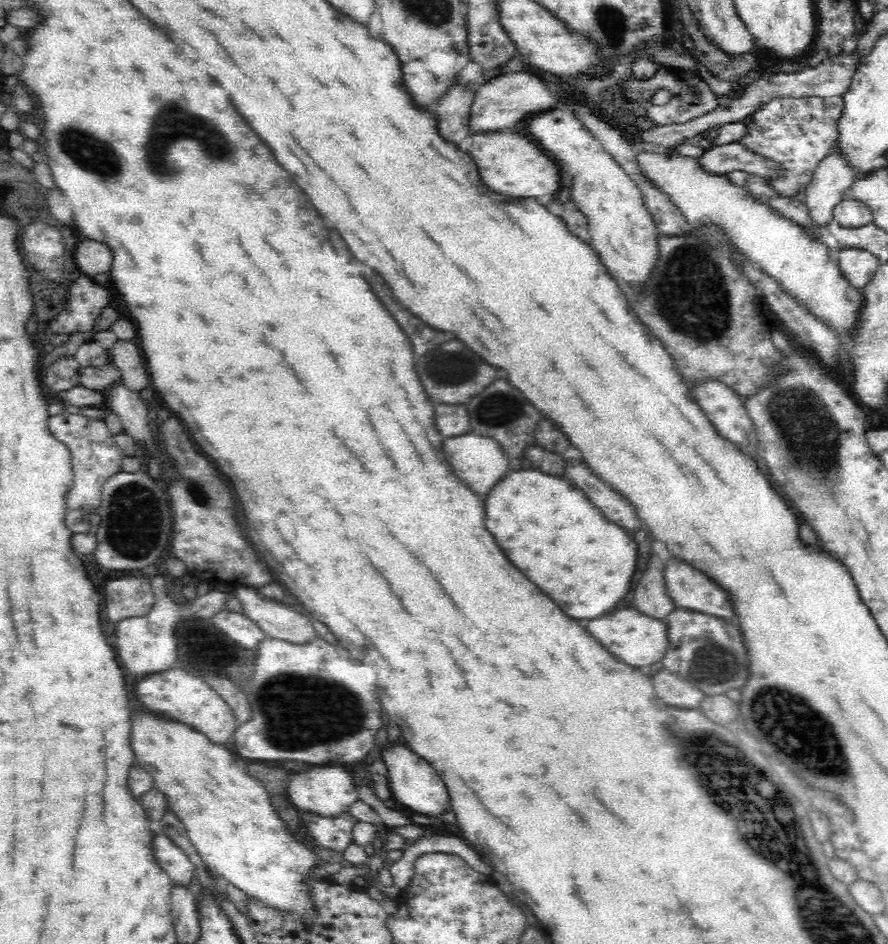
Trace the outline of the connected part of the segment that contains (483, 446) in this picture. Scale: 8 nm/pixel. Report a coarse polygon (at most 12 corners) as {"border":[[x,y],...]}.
{"border":[[464,433],[444,442],[452,472],[488,494],[509,458],[492,438]]}

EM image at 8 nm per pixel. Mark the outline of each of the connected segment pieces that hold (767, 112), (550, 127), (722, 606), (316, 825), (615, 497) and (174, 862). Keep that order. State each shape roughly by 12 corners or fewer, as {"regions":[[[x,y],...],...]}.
{"regions":[[[841,96],[772,98],[744,147],[778,162],[762,179],[801,197],[836,146]],[[572,110],[528,132],[572,176],[602,264],[644,290],[658,262],[644,195]],[[670,558],[665,587],[675,608],[732,620],[728,594]],[[349,812],[336,818],[301,813],[314,843],[346,852],[358,822]],[[566,464],[570,478],[604,518],[640,530],[642,520],[618,492],[584,464]],[[154,834],[155,862],[176,886],[196,866],[174,841]]]}

